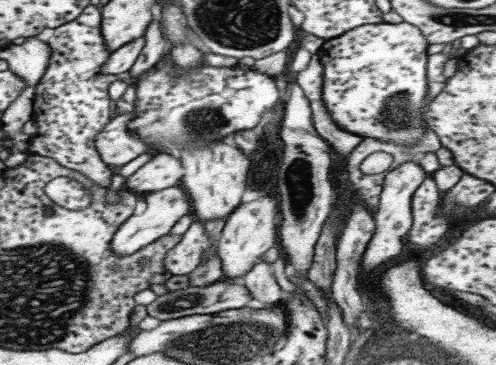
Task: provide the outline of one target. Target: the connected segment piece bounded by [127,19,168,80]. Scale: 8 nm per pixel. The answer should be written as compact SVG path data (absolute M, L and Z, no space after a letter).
M151 19L145 27L143 38L145 38L145 43L143 43L135 62L127 70L132 80L139 78L145 71L154 68L157 62L161 60L161 55L167 52L168 42L161 32L160 21Z

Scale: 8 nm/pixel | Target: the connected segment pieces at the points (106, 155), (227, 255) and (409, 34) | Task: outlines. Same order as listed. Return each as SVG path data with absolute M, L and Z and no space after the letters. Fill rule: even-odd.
M122 113L116 118L110 118L93 139L101 162L108 167L118 169L147 150L143 140L127 128L126 123L132 118L130 115Z
M261 193L261 196L254 201L243 202L233 212L229 212L229 216L224 220L222 232L218 234L216 244L216 253L224 280L241 281L253 264L259 261L259 256L276 244L277 224L280 220L276 202L275 198Z
M403 21L397 24L385 24L383 22L377 24L362 24L332 39L324 40L315 54L318 56L323 68L321 100L323 100L325 109L329 111L333 123L337 124L342 130L361 136L361 138L371 137L381 141L393 141L393 143L415 143L417 139L421 139L421 137L423 137L422 128L427 128L423 120L423 113L425 113L427 108L427 104L425 104L425 93L427 93L427 78L425 76L427 45L427 41L420 33L420 30L416 26Z

